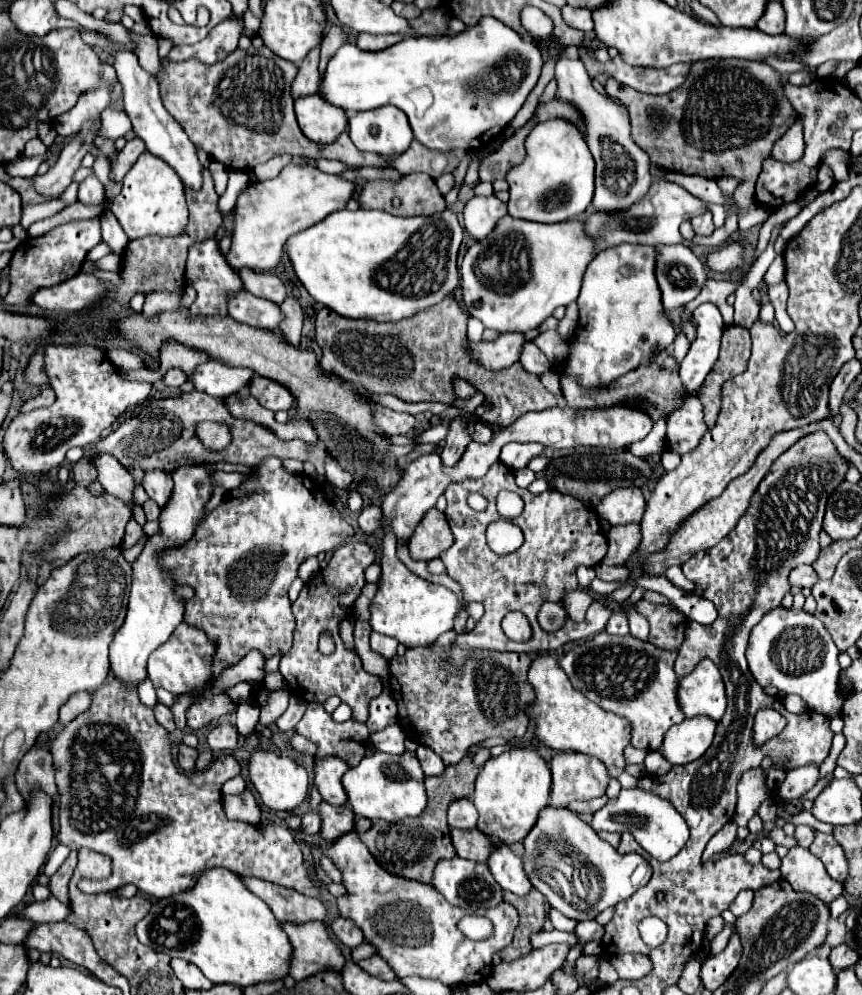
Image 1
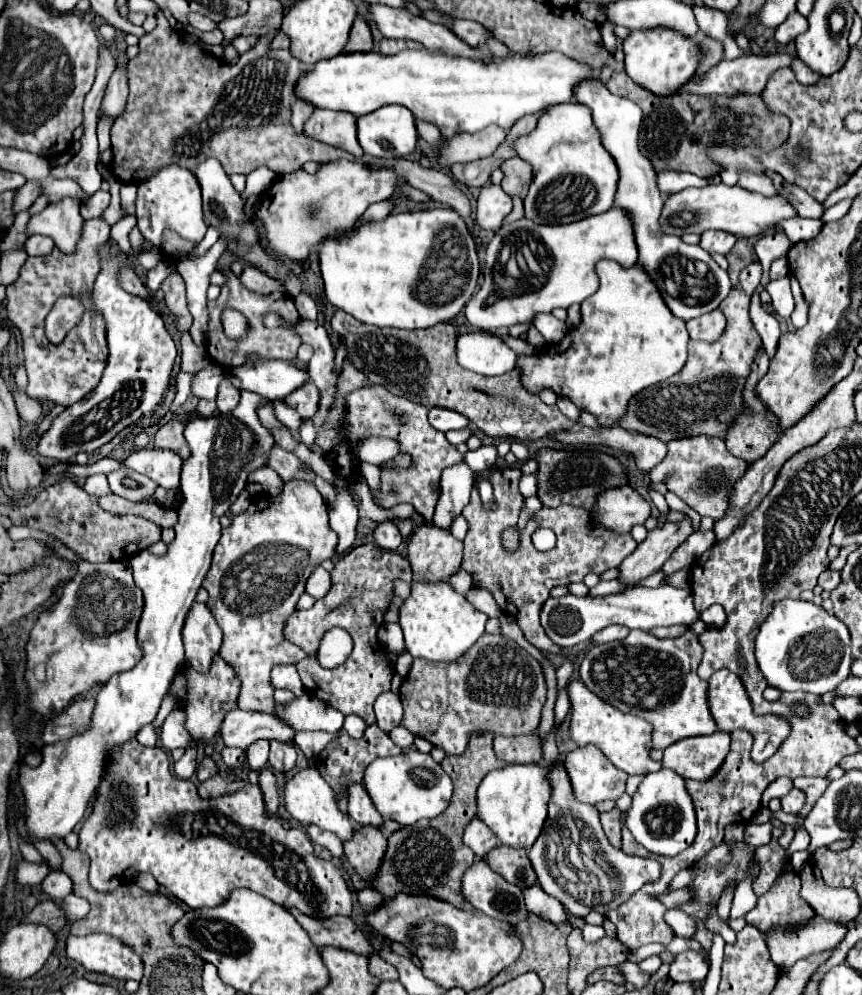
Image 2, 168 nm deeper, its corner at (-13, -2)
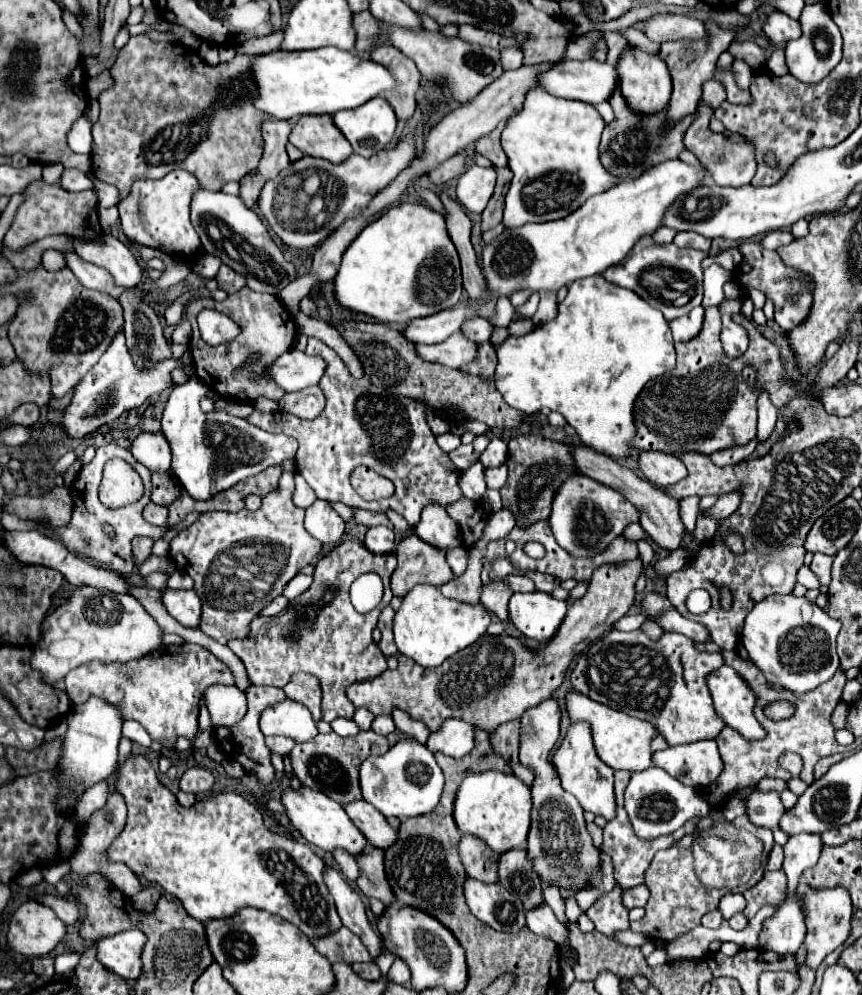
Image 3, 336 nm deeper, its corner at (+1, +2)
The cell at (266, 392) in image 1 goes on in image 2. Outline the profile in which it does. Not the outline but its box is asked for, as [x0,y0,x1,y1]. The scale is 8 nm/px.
[285,383,319,419]

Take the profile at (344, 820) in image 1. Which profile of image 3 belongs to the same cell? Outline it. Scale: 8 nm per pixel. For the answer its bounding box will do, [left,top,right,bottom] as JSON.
[357,847,395,905]

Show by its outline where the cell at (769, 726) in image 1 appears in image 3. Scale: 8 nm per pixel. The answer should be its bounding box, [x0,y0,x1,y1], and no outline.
[707,665,767,741]

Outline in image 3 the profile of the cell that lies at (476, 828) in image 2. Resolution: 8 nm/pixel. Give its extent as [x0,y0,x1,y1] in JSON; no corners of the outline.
[459,835,497,883]

